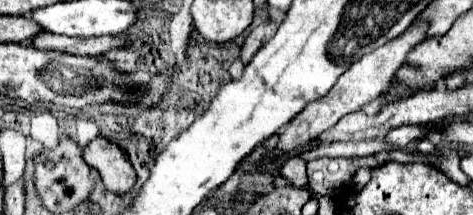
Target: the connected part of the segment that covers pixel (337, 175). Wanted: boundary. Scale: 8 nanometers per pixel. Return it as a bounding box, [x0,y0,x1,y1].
[308,152,424,194]

